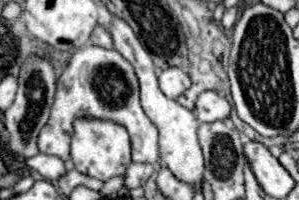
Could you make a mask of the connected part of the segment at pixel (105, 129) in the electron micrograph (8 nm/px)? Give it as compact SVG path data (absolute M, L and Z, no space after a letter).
M80 118L74 122L74 136L72 136L72 160L76 170L88 174L98 180L110 180L126 172L132 164L130 160L130 140L124 126L94 118Z

